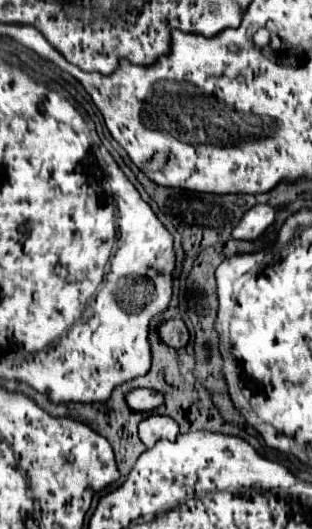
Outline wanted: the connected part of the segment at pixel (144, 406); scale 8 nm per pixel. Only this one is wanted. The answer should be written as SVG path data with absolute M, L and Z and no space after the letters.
M135 388L127 394L127 404L137 410L137 412L147 412L147 410L155 410L159 404L163 404L163 394L157 390L149 390L149 388Z

